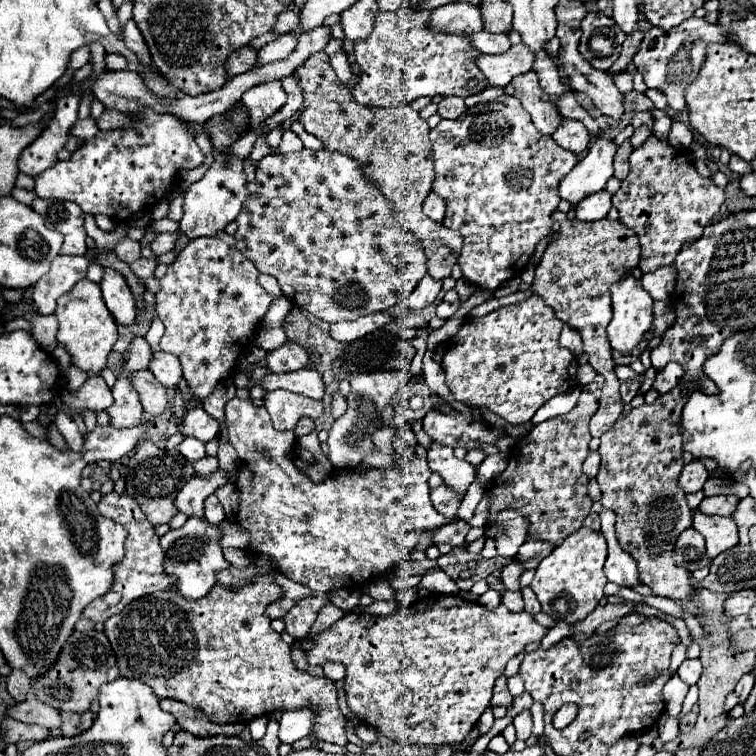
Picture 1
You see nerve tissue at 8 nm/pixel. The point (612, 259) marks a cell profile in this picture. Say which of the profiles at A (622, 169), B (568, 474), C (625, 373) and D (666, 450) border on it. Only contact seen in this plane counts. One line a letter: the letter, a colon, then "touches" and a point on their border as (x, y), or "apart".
A: apart
B: touches (592, 416)
C: touches (616, 374)
D: touches (610, 427)

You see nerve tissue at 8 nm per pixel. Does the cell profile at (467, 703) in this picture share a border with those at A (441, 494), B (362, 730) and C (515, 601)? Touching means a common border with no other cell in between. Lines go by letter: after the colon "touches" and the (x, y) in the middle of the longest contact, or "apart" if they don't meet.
A: apart
B: touches (370, 726)
C: touches (511, 610)

